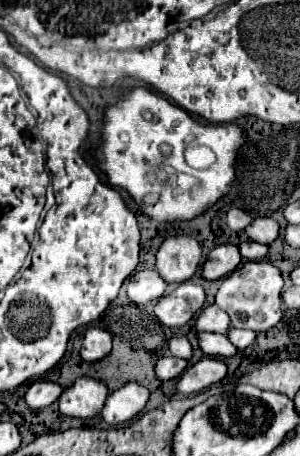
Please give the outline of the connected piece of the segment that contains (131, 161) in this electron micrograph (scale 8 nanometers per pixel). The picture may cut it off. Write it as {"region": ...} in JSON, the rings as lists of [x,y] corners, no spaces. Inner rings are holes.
{"region":[[[134,88],[132,92],[122,94],[116,104],[106,108],[104,140],[96,150],[96,158],[108,182],[116,188],[128,190],[144,214],[158,222],[174,222],[196,218],[228,192],[228,186],[234,180],[234,154],[244,144],[244,132],[236,124],[208,124],[200,128],[190,114],[170,104],[166,98],[156,96],[146,88]],[[188,146],[208,146],[216,154],[214,164],[204,170],[190,168],[184,158]],[[180,174],[194,178],[190,190],[178,192]]]}

